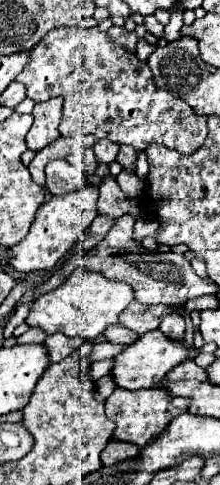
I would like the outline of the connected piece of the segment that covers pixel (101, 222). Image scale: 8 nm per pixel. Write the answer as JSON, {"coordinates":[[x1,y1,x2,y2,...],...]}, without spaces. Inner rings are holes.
{"coordinates":[[98,216,98,218,90,224,90,230,86,232,86,236,104,236,104,234,110,230,112,222,114,222,114,220,110,220,108,216]]}

